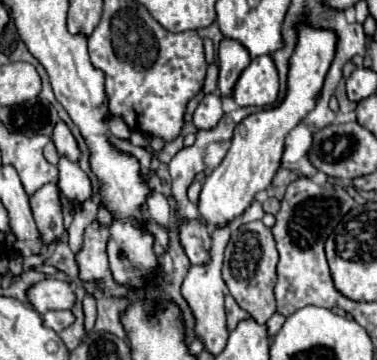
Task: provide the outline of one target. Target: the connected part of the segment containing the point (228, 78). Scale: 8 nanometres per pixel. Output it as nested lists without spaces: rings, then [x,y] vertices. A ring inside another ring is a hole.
[[[223,38],[219,44],[219,92],[223,98],[231,96],[231,86],[235,86],[235,78],[249,66],[251,56],[247,48],[233,40],[233,38]]]

